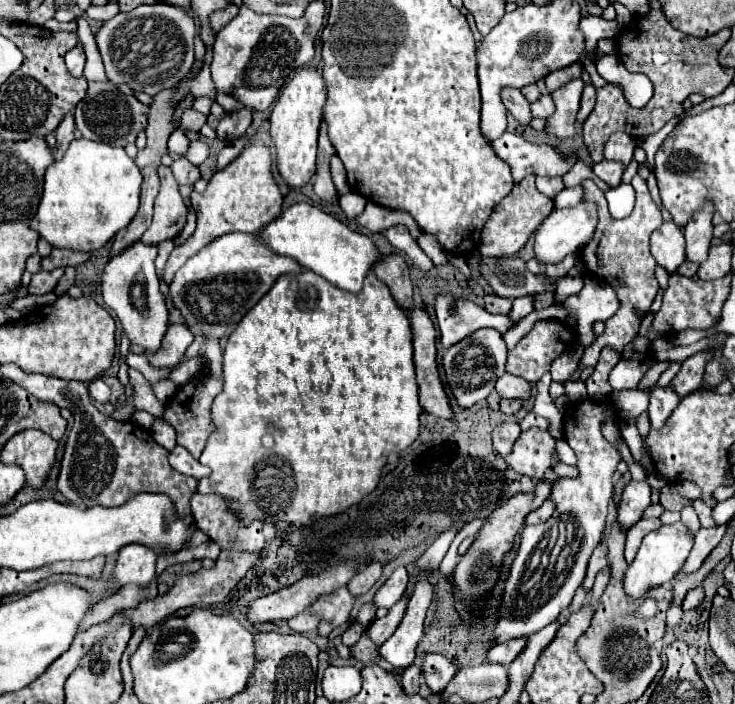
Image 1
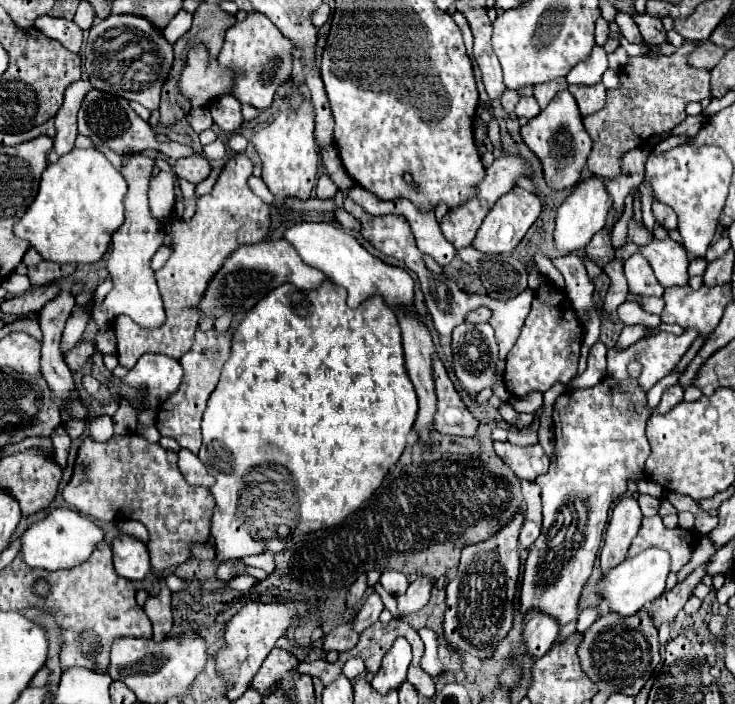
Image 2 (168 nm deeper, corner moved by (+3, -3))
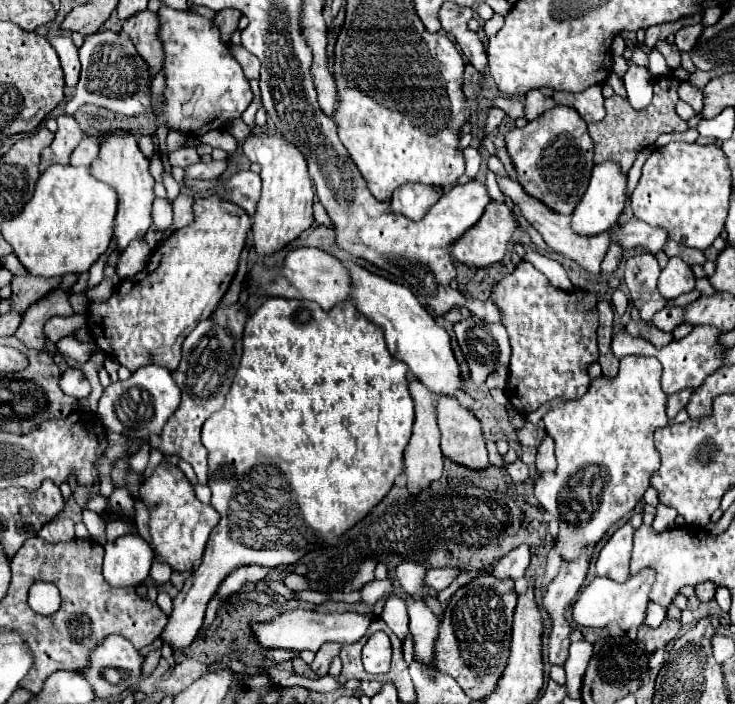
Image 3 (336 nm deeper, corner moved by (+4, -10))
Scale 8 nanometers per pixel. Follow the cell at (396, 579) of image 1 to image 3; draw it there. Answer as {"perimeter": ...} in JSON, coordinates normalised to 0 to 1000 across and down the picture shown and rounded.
{"perimeter":[[[396,868],[382,871],[371,882],[361,885],[344,885],[344,896],[358,919],[374,919],[374,922],[423,922],[431,925],[442,911],[456,911],[464,916],[486,913],[502,893],[502,885],[510,879],[510,874],[488,874],[488,871],[431,871],[431,868]]]}

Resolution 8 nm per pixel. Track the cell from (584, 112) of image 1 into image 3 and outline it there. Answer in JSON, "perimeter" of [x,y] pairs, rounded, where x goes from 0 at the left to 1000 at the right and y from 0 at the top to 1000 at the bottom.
{"perimeter":[[[804,121],[801,126],[796,126],[790,132],[774,132],[774,129],[752,132],[752,141],[758,143],[758,149],[780,152],[799,175],[818,172],[823,166],[818,121]]]}

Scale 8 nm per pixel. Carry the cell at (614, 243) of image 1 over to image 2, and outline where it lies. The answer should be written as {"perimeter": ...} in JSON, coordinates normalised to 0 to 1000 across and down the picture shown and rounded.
{"perimeter":[[[865,313],[857,315],[857,330],[854,332],[863,341],[863,347],[882,347],[882,341],[884,341],[884,332],[879,330],[879,324],[876,321],[865,321]]]}

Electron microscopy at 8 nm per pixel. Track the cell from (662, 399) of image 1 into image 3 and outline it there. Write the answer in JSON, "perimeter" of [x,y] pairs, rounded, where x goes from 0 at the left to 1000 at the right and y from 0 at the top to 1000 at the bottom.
{"perimeter":[[[929,553],[929,555],[921,555],[921,558],[910,561],[910,570],[907,570],[907,592],[910,595],[918,595],[918,589],[937,572],[937,564],[940,564],[940,553]]]}

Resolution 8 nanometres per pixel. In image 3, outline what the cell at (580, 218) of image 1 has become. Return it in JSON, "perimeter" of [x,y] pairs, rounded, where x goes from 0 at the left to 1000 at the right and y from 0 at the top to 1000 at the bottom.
{"perimeter":[[[823,229],[818,234],[810,234],[807,246],[804,246],[801,266],[777,303],[777,325],[793,337],[804,337],[804,334],[815,334],[815,331],[829,328],[829,322],[834,322],[839,317],[839,311],[848,300],[850,280],[853,280],[850,266],[853,266],[853,251],[845,246],[839,232]]]}

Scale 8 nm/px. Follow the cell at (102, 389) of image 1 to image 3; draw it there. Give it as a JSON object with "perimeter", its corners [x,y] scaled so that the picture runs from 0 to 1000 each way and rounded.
{"perimeter":[[[91,524],[86,527],[83,533],[83,553],[86,558],[102,564],[102,567],[110,567],[110,564],[118,564],[124,558],[124,547],[118,541],[118,536],[113,533],[110,524]]]}

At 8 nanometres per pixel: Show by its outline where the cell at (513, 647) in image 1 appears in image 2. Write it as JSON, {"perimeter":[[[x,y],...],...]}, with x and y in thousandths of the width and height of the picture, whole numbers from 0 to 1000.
{"perimeter":[[[740,869],[718,872],[713,909],[716,909],[716,920],[724,926],[727,935],[735,935],[748,923],[748,918],[756,912],[759,895],[762,889],[754,875],[746,875]]]}

